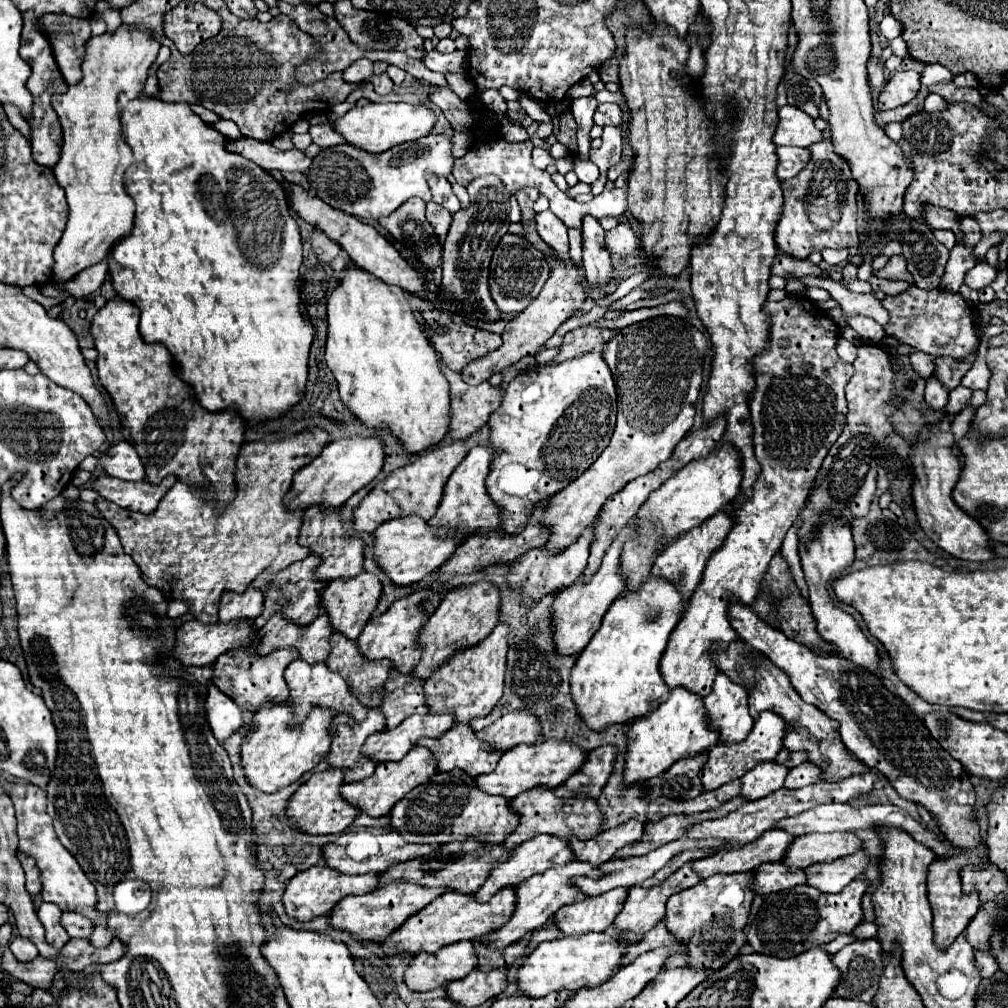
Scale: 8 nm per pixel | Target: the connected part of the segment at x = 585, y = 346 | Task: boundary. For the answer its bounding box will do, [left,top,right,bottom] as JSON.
[547,325,615,365]

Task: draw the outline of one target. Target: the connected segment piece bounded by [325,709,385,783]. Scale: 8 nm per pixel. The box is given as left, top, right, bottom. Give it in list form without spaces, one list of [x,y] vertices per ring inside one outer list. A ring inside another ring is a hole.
[[[369,709],[363,723],[349,723],[349,721],[351,721],[349,717],[335,715],[335,719],[331,721],[331,735],[333,735],[331,751],[325,757],[325,761],[331,767],[345,769],[343,783],[363,781],[373,775],[375,763],[361,755],[361,745],[369,735],[385,727],[383,713],[379,713],[377,709]]]

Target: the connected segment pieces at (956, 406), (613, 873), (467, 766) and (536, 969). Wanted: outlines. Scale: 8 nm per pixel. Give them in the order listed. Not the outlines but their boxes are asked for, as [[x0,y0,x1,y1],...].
[[945,385,971,415],[571,837,721,897],[415,725,503,777],[517,933,625,999]]

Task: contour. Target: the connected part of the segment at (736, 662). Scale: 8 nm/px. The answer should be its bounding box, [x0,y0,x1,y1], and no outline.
[711,639,869,781]

